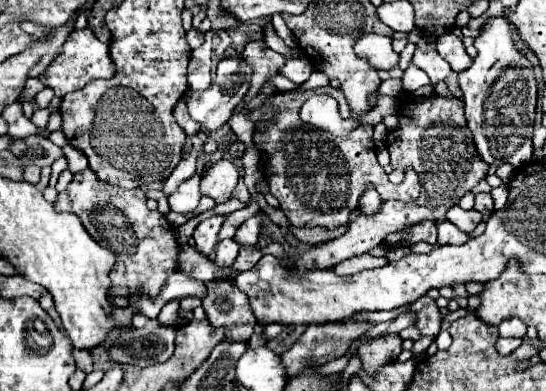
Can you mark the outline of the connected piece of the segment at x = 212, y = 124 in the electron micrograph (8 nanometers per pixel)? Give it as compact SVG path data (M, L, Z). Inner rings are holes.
M236 57L236 77L230 75L230 85L212 85L208 91L195 91L188 100L190 117L196 119L206 131L216 131L222 127L232 115L236 105L244 99L250 89L250 75L254 69L244 61L244 57Z

